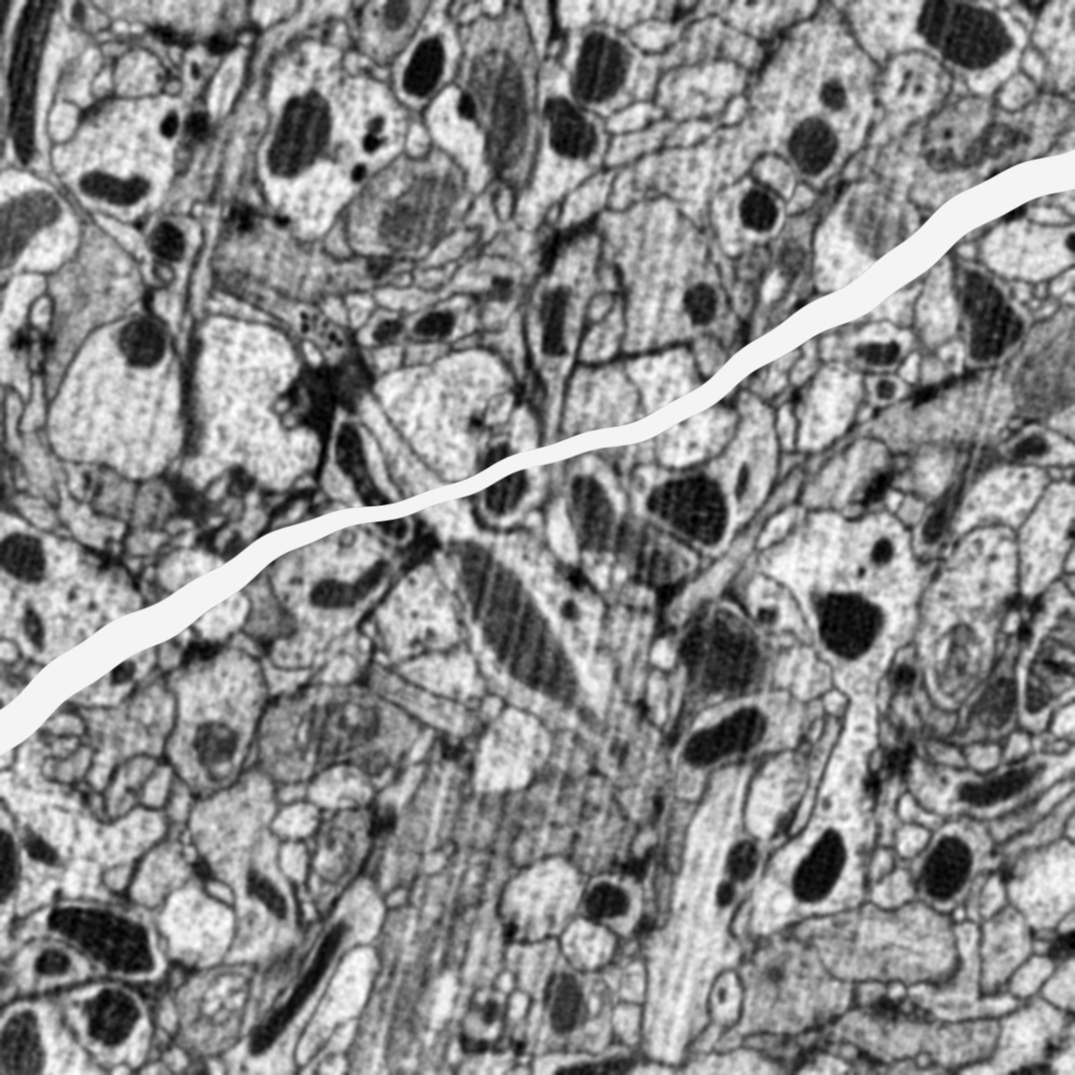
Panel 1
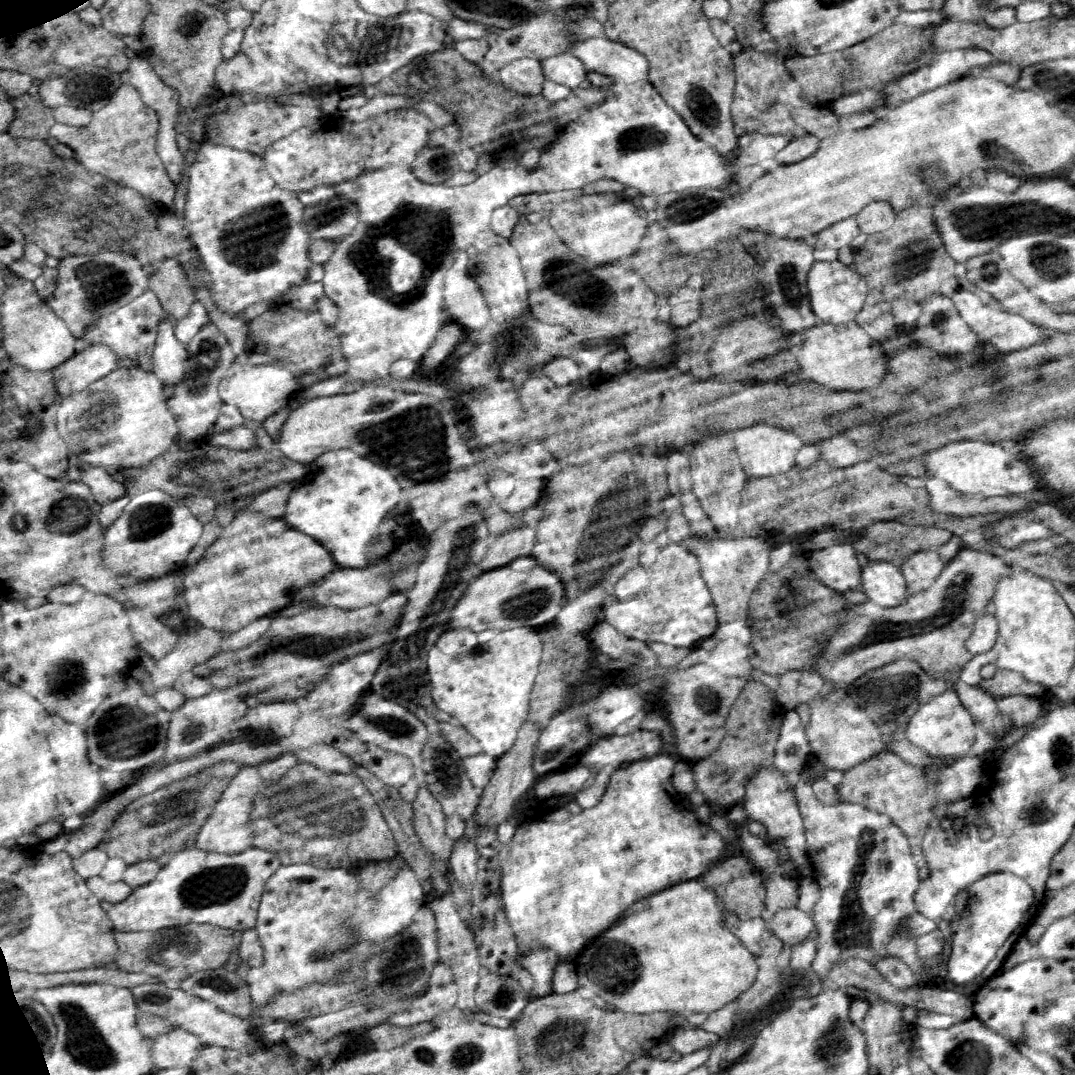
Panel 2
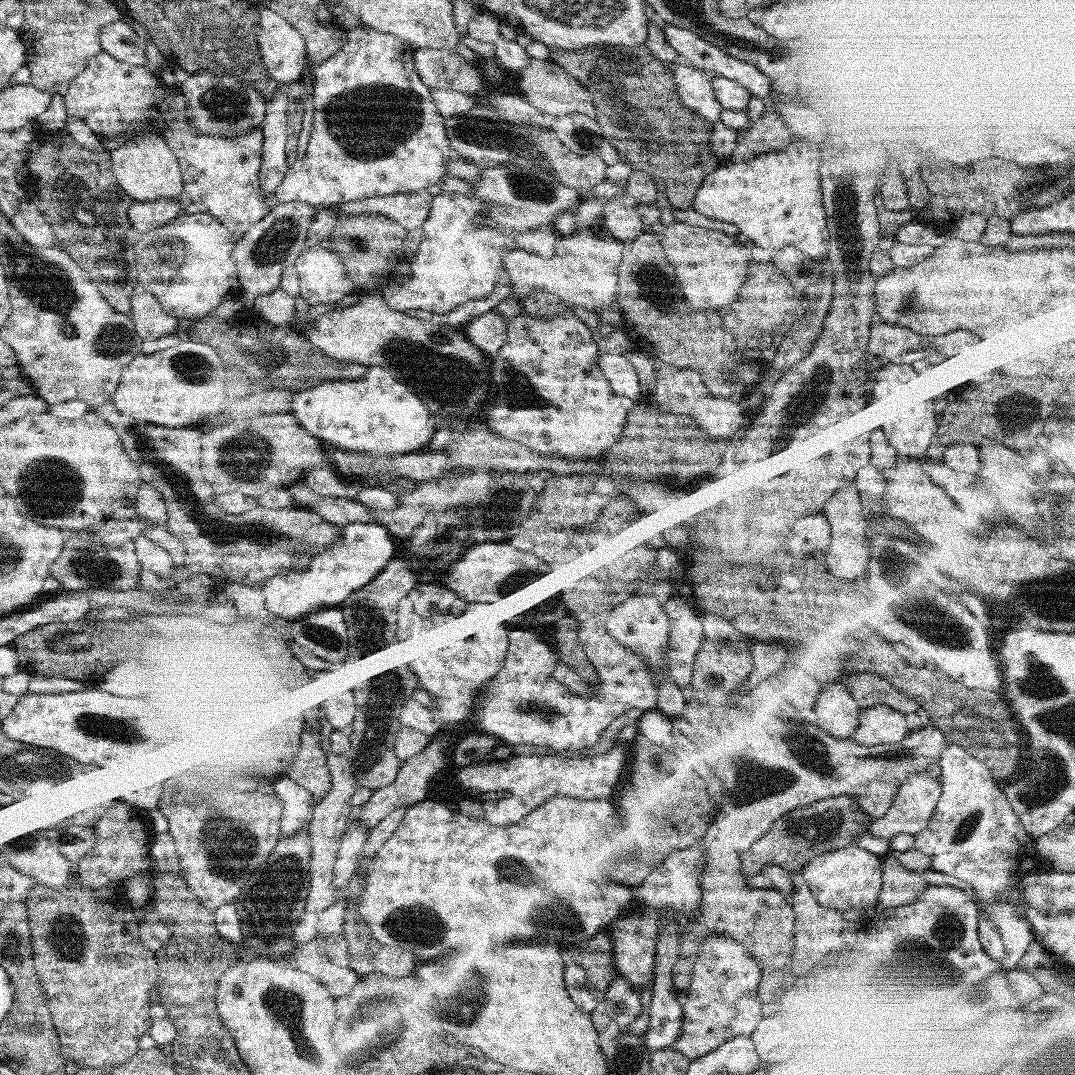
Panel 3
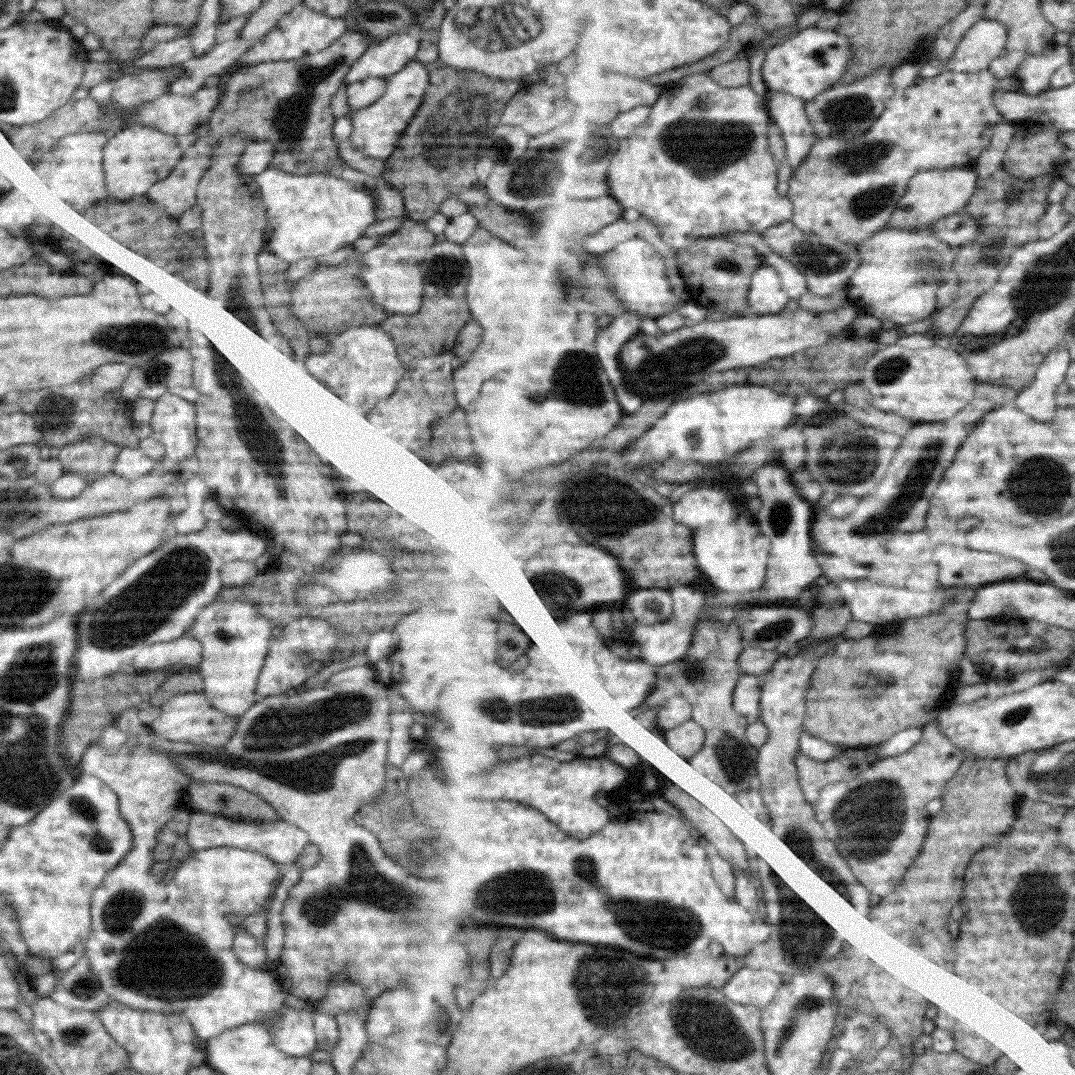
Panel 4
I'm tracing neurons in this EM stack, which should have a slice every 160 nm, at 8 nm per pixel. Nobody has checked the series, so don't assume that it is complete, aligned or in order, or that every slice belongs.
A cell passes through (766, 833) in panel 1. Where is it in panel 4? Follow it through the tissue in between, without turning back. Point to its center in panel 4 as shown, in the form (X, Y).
(392, 271)

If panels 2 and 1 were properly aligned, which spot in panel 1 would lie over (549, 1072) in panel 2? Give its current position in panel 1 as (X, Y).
(77, 233)

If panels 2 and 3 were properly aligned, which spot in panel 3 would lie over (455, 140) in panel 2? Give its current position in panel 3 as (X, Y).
(607, 123)

